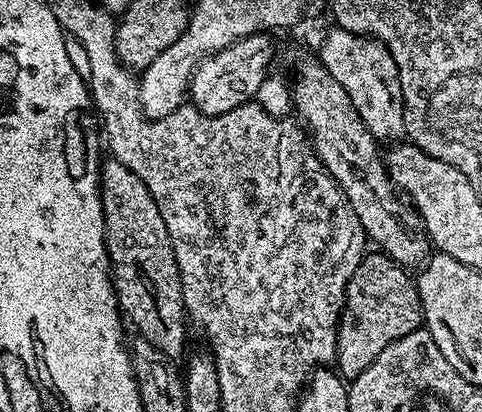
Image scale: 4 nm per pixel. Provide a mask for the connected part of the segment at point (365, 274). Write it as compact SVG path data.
M384 253L366 254L355 269L345 290L345 306L337 325L335 367L346 380L352 381L399 337L422 326L421 302L414 276Z

